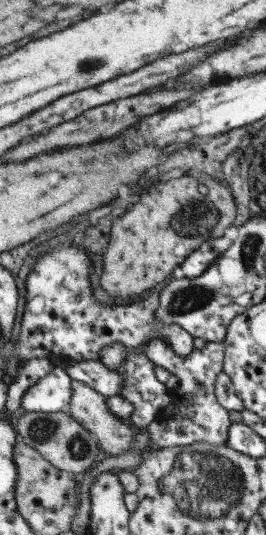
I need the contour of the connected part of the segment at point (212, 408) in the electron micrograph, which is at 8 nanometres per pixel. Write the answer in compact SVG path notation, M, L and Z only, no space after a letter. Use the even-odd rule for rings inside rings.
M154 338L140 345L138 352L142 352L155 366L159 365L174 375L178 383L170 392L169 405L142 429L148 432L150 444L147 448L156 451L198 441L222 445L227 440L227 429L231 423L228 412L216 403L213 387L216 376L223 371L223 342L206 342L201 349L192 348L187 356L177 356L160 338Z

